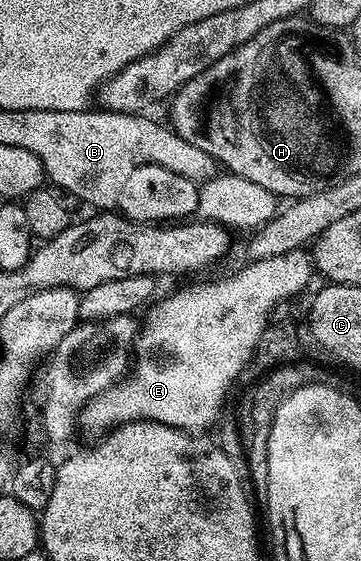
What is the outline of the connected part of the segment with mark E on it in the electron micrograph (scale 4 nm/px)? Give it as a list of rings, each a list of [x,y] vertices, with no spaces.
[[[305,249],[255,259],[248,264],[243,270],[238,270],[219,282],[190,286],[167,298],[159,297],[145,311],[146,323],[143,321],[138,331],[132,373],[88,400],[82,409],[82,415],[78,417],[78,426],[94,434],[90,436],[101,436],[115,426],[123,426],[125,422],[159,422],[187,432],[202,432],[207,429],[205,426],[213,427],[226,406],[226,393],[229,392],[230,385],[237,380],[242,369],[247,369],[262,333],[271,325],[270,313],[273,308],[281,301],[297,299],[311,285],[310,277],[315,277],[316,274],[311,255]]]

